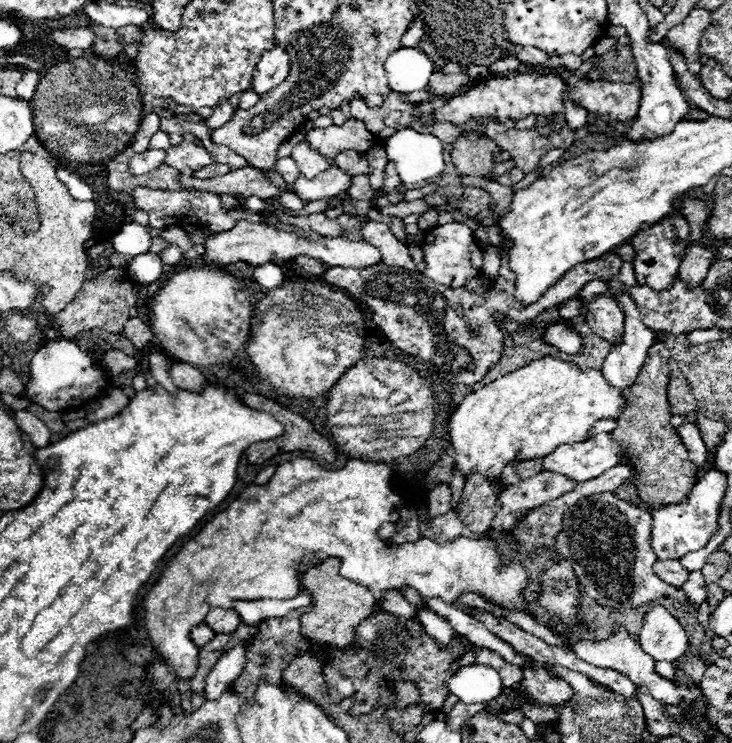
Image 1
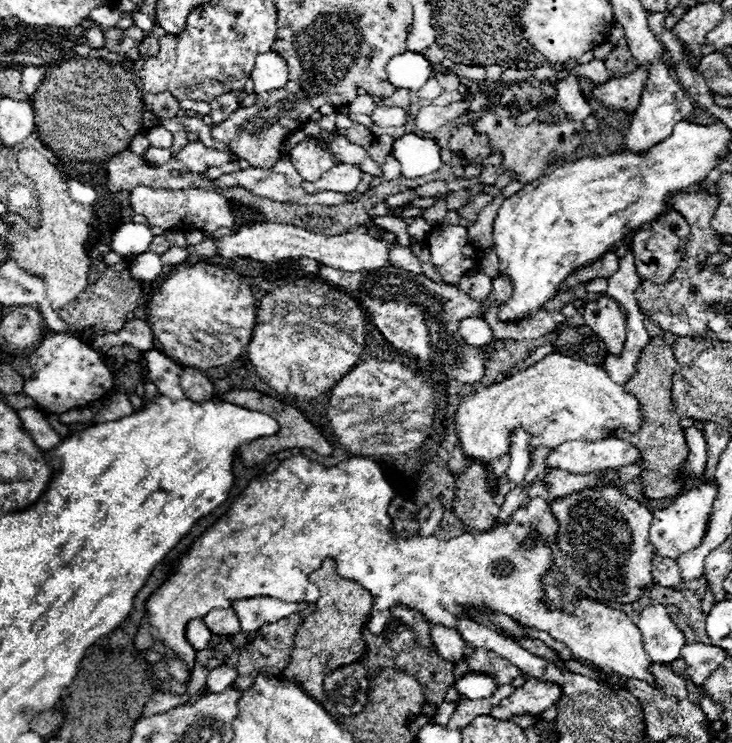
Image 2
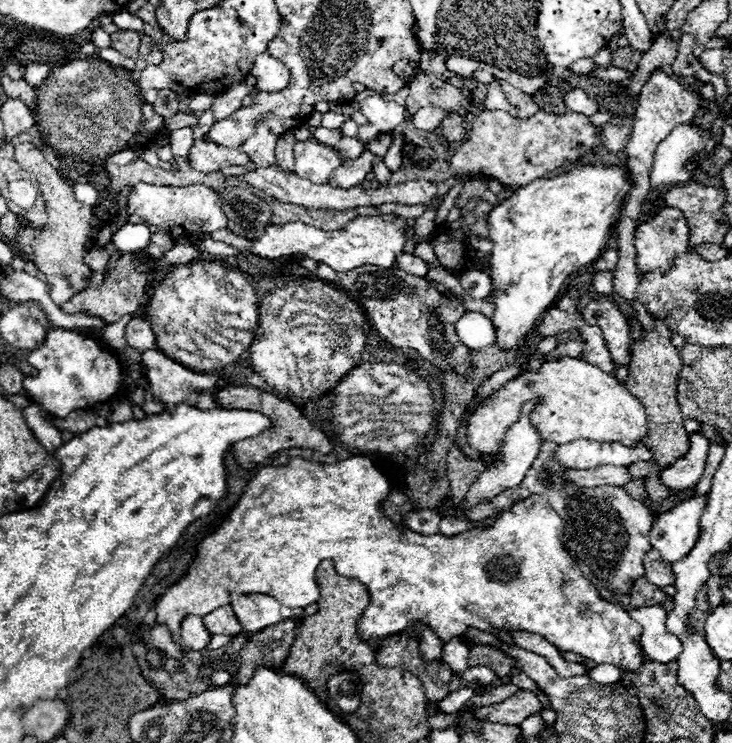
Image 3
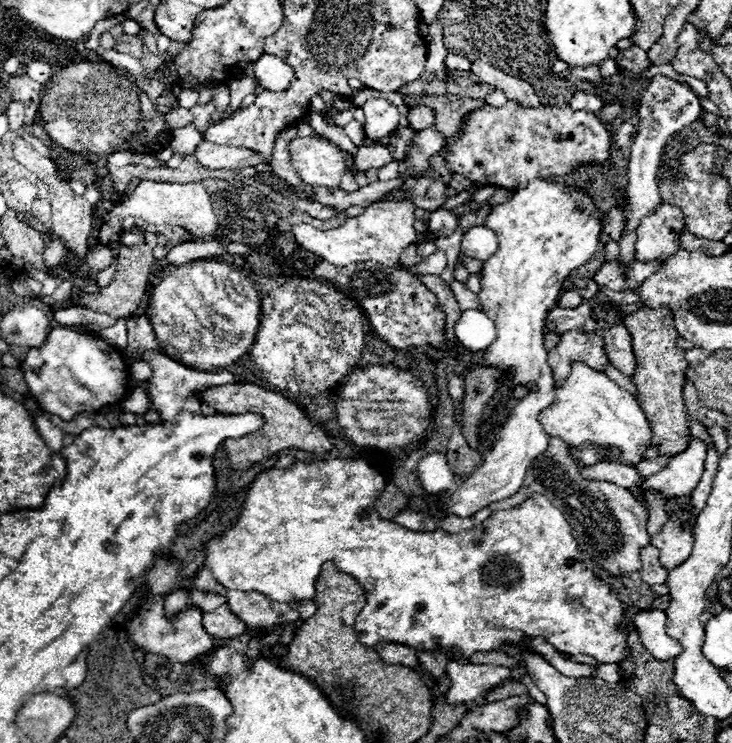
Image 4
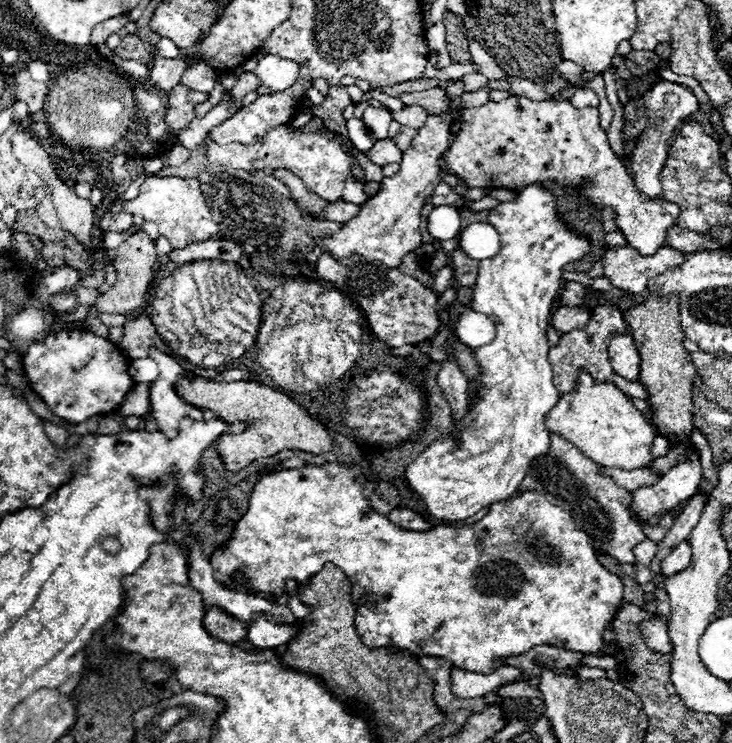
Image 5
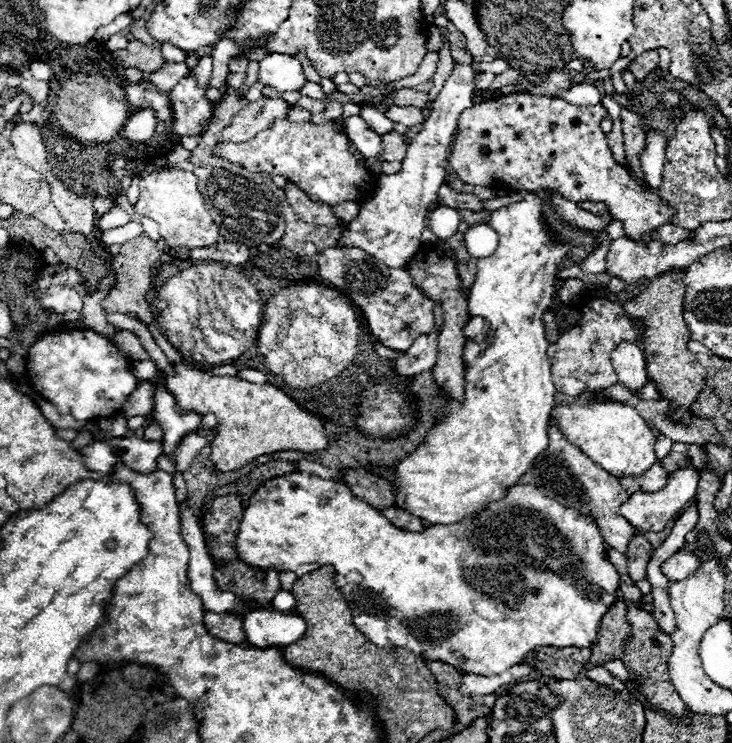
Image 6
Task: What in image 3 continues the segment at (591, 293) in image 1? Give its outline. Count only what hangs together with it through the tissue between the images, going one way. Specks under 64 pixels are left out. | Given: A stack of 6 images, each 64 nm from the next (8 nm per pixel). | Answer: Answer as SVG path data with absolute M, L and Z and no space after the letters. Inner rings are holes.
M602 272L592 278L592 288L598 294L610 294L612 292L612 272Z

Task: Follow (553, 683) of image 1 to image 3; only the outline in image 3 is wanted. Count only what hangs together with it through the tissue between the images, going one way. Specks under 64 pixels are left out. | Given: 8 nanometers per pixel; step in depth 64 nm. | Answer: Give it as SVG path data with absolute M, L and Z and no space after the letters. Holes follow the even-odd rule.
M518 690L514 696L506 698L500 704L492 704L486 708L480 708L476 712L478 720L498 722L498 724L520 724L524 718L528 718L534 712L542 712L542 704L538 696L530 690Z

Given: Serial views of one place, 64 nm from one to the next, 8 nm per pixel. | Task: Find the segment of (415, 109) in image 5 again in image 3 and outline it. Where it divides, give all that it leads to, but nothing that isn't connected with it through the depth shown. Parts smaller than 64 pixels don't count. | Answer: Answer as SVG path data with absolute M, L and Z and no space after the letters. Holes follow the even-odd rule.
M424 106L424 108L420 108L414 116L412 116L412 122L414 122L414 126L418 128L418 130L424 130L424 132L432 132L432 130L436 130L440 124L442 124L442 120L446 118L446 110L442 110L442 108L438 108L438 106Z

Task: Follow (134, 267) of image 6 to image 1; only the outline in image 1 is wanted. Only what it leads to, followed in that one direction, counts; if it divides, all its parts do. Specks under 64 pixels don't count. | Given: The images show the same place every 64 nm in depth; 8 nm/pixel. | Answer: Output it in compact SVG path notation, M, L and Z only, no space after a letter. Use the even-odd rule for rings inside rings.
M108 268L96 278L86 280L82 284L82 290L68 304L68 308L64 308L64 312L54 316L56 334L64 338L74 338L76 334L92 328L102 328L106 332L118 334L122 332L126 320L130 318L130 308L134 306L136 306L136 290L126 268Z

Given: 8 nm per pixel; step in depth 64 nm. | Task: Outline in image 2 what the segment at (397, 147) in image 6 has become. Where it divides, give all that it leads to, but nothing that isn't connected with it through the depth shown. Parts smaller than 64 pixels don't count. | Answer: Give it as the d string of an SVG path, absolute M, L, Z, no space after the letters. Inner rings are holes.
M338 164L334 168L330 168L328 172L324 172L324 176L320 176L316 182L302 182L302 188L308 194L316 194L316 192L352 192L358 186L362 172L356 166L348 166L348 164Z

